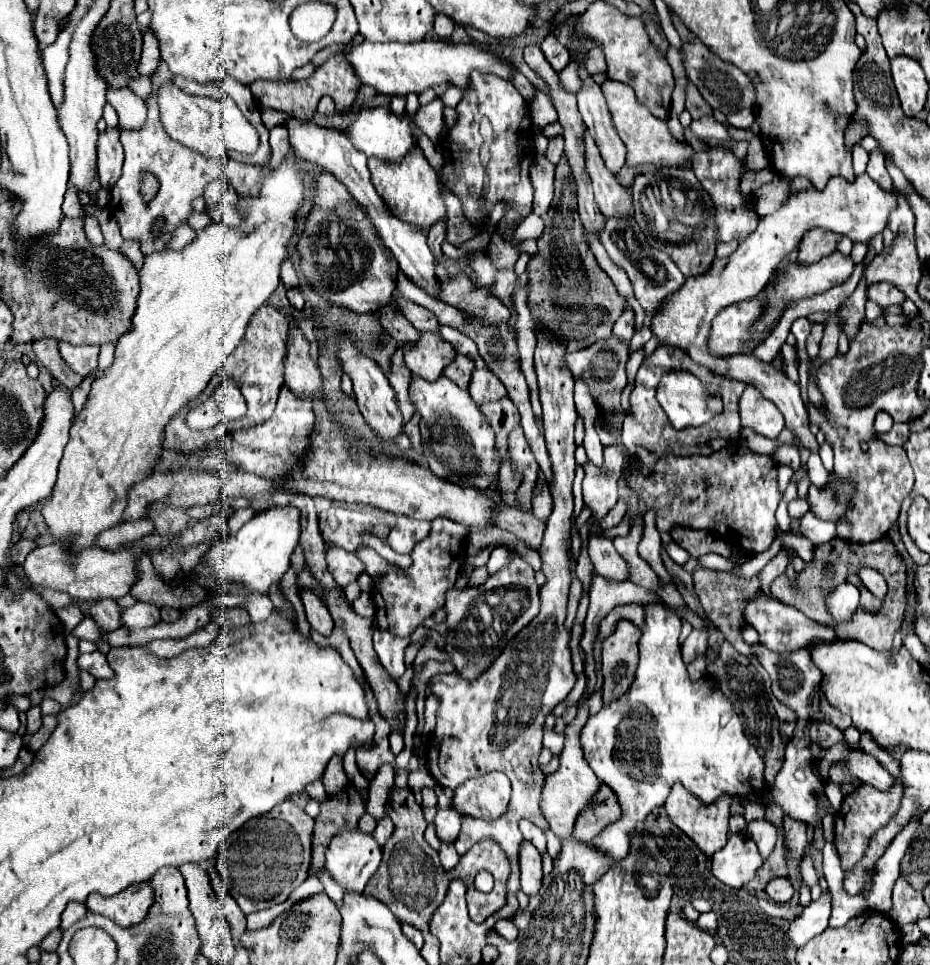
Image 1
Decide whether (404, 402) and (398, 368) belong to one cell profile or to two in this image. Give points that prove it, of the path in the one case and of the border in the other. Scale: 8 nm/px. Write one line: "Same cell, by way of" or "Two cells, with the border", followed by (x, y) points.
Same cell, by way of (401, 385)

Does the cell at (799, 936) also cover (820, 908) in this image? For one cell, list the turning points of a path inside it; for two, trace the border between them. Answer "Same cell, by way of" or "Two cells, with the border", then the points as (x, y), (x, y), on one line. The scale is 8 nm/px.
Same cell, by way of (809, 922)

